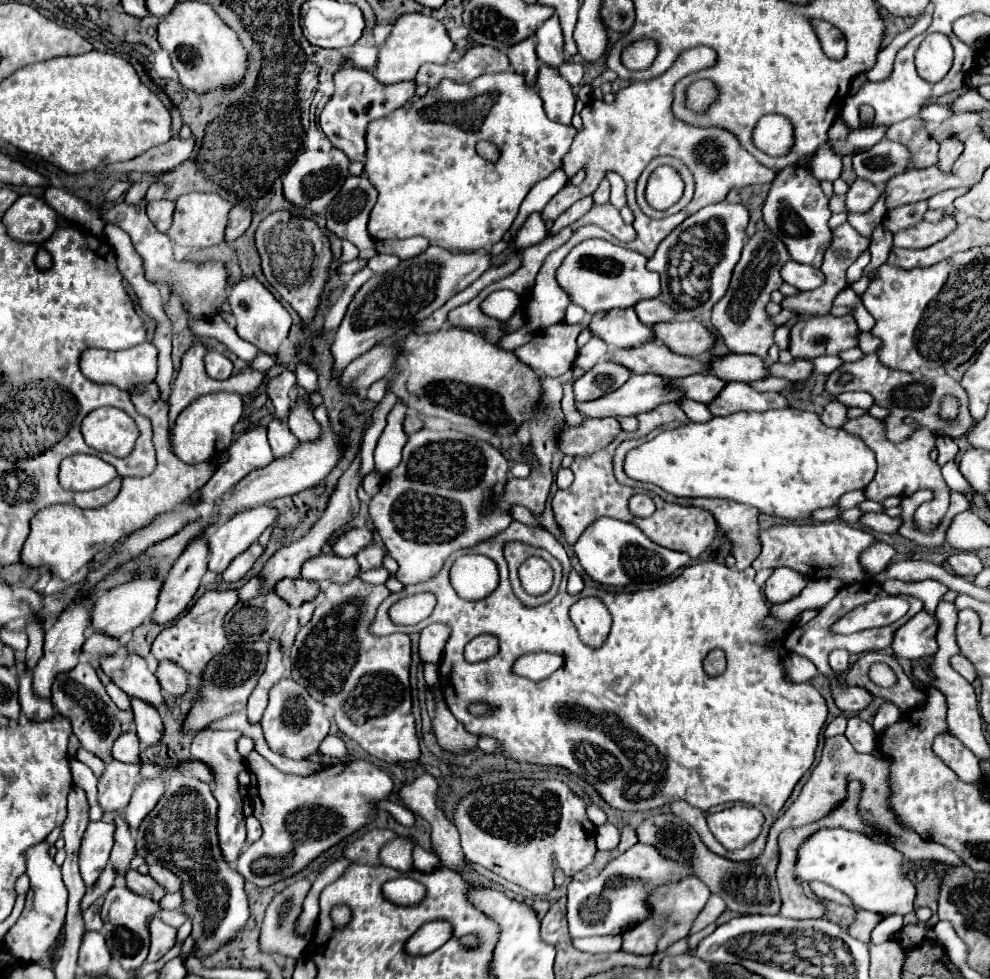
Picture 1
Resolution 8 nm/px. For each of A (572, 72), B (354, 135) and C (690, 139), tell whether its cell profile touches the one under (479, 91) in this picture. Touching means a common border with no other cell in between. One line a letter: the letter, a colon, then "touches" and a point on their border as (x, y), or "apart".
A: apart
B: touches (378, 119)
C: touches (568, 149)

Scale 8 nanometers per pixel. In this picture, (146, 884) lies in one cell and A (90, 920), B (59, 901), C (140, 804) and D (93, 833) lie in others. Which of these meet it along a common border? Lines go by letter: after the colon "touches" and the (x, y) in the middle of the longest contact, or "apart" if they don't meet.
A: apart
B: apart
C: apart
D: apart

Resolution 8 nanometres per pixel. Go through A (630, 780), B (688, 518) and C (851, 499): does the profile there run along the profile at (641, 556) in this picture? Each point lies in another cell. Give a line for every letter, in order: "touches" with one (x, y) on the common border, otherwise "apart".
A: touches (608, 587)
B: touches (659, 544)
C: apart

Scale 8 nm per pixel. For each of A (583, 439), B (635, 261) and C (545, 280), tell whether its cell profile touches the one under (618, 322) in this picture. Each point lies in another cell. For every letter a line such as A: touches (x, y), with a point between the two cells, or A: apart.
A: apart
B: touches (611, 309)
C: apart

